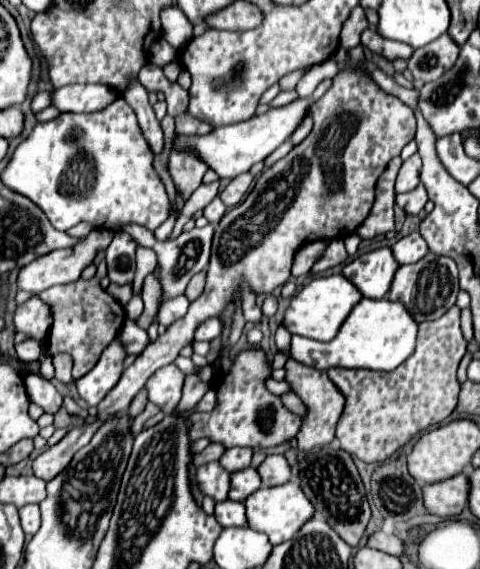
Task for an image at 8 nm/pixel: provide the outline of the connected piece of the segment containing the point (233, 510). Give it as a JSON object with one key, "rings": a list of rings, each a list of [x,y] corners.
{"rings":[[[225,500],[215,506],[215,518],[223,528],[233,528],[233,526],[245,526],[247,516],[245,516],[245,506],[243,502],[233,502]]]}

